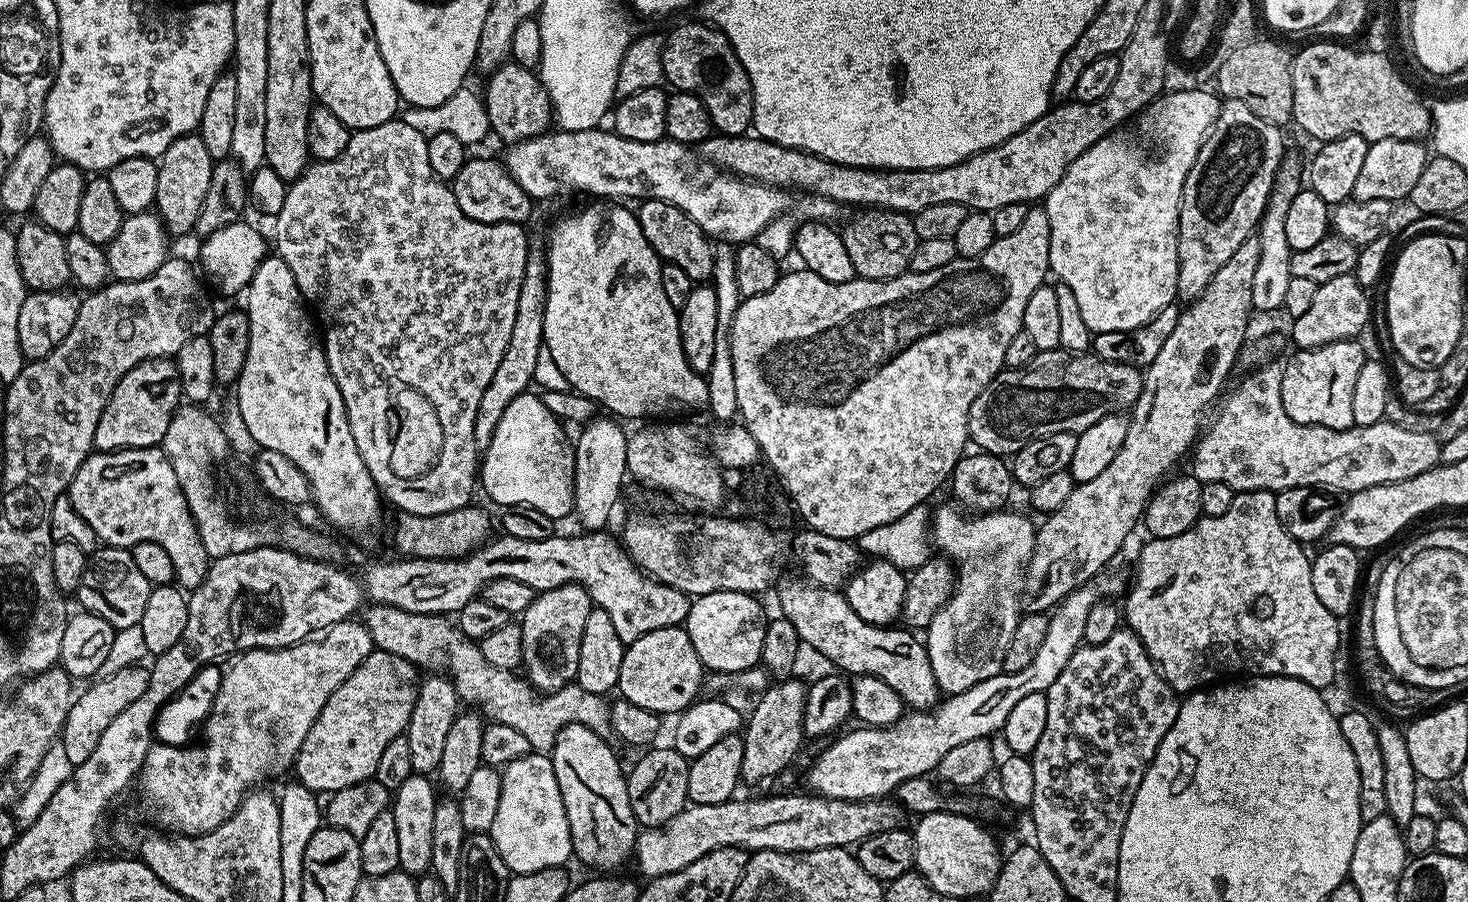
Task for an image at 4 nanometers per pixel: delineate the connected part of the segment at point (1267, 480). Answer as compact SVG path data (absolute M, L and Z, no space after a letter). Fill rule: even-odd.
M1264 362L1260 367L1249 371L1244 374L1244 377L1236 384L1236 389L1232 393L1229 391L1227 395L1223 397L1224 405L1220 408L1220 413L1216 416L1216 421L1212 425L1203 429L1202 435L1197 439L1194 445L1194 451L1191 453L1190 461L1192 460L1192 468L1190 468L1190 474L1195 480L1200 481L1201 484L1208 483L1225 483L1226 486L1230 486L1235 493L1238 492L1274 492L1278 493L1287 488L1310 488L1313 490L1324 490L1320 488L1337 488L1338 491L1347 493L1349 490L1359 489L1361 486L1367 484L1393 484L1399 480L1405 480L1406 478L1414 478L1418 474L1422 474L1426 470L1430 470L1434 465L1440 463L1440 445L1441 441L1437 439L1435 435L1430 434L1431 431L1425 430L1422 432L1415 432L1414 430L1404 430L1402 426L1392 425L1388 420L1380 420L1374 426L1366 426L1359 429L1358 435L1360 440L1364 444L1368 444L1368 476L1364 472L1356 472L1356 468L1352 465L1352 460L1348 456L1356 456L1360 452L1360 448L1356 445L1356 440L1352 437L1351 431L1347 432L1335 432L1329 428L1323 428L1322 426L1314 426L1313 424L1299 424L1294 422L1294 418L1290 418L1290 414L1286 414L1286 410L1282 406L1282 374L1284 373L1283 367L1276 362Z

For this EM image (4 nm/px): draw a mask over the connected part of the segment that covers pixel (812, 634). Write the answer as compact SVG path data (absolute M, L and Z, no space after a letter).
M785 579L779 585L779 611L794 626L807 647L809 644L818 655L825 656L836 667L833 669L849 677L882 678L882 682L886 682L890 690L894 690L904 699L909 709L928 710L937 703L938 689L934 670L930 670L928 650L925 641L916 637L919 635L913 634L903 626L881 626L862 622L862 618L854 614L843 591L819 588L807 579L799 579Z

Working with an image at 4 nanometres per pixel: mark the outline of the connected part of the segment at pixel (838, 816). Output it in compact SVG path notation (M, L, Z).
M819 794L807 795L808 796L764 796L761 800L740 800L741 798L733 798L724 804L715 804L714 806L689 803L688 807L683 808L673 820L666 822L662 827L646 828L637 835L634 864L637 864L637 866L645 872L645 877L651 878L654 876L661 876L662 874L674 874L674 870L682 870L686 866L690 866L690 862L698 862L698 858L710 854L710 850L718 850L719 848L742 848L751 850L752 852L813 852L814 850L822 850L823 848L848 848L849 846L859 844L861 840L870 838L876 832L885 832L891 828L901 827L903 820L900 819L905 819L906 816L904 809L888 798L881 798L878 800L830 800L827 796Z

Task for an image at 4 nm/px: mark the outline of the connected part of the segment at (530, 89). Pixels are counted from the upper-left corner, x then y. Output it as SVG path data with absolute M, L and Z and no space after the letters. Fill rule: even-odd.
M505 62L499 68L495 68L487 77L488 89L482 92L484 108L488 112L488 126L500 140L505 140L505 145L517 144L520 140L529 140L535 136L543 136L545 132L553 127L554 117L552 114L552 103L548 92L544 88L539 75L533 69L523 68L511 62Z

